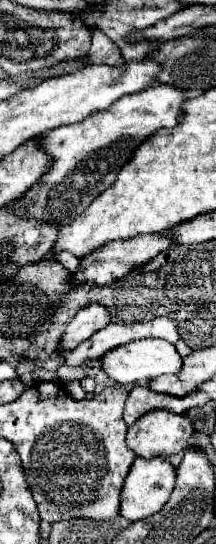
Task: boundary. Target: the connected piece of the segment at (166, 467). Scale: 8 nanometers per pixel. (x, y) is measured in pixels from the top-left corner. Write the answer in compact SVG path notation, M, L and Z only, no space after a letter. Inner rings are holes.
M136 457L130 467L130 473L126 475L122 493L120 493L120 515L126 517L128 521L140 521L144 517L158 513L174 489L174 479L176 479L176 469L168 459L164 459L164 457L154 457L154 459Z

